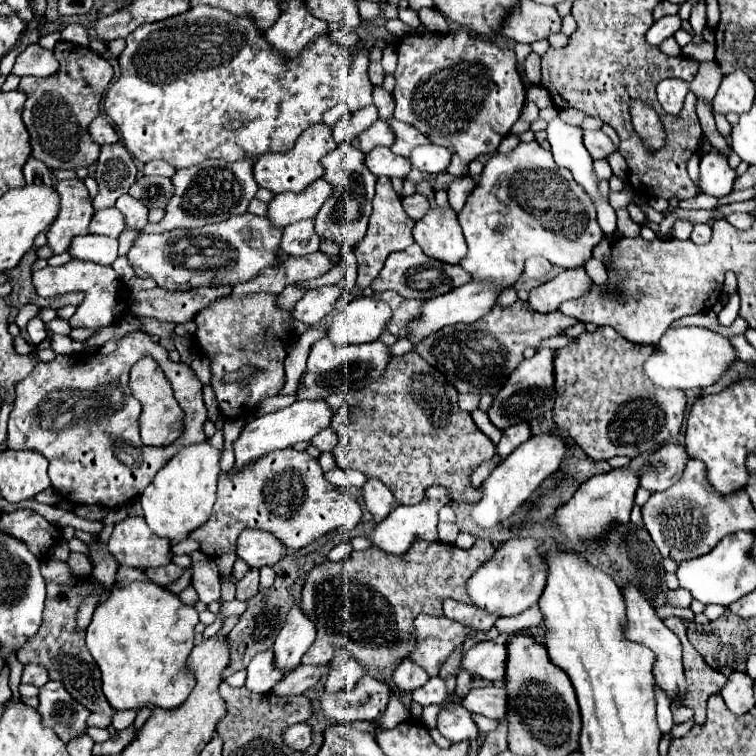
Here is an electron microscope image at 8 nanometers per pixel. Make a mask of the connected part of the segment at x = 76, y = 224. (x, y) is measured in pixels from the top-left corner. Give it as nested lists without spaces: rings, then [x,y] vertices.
[[[81,179],[57,181],[55,191],[61,199],[57,221],[47,231],[47,245],[53,253],[65,253],[71,239],[87,235],[87,225],[95,213],[91,197]]]

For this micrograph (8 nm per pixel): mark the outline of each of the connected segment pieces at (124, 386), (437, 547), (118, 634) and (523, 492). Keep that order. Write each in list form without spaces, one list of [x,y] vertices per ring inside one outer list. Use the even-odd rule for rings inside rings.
[[[137,331],[137,333],[129,333],[125,335],[119,343],[117,349],[113,353],[77,353],[77,355],[55,355],[53,361],[43,363],[37,361],[35,369],[21,379],[15,385],[15,407],[9,415],[9,435],[7,435],[7,445],[9,449],[33,449],[39,451],[41,455],[47,457],[49,461],[49,477],[51,483],[55,487],[55,491],[71,501],[71,503],[85,503],[85,505],[101,505],[101,507],[113,507],[113,503],[127,503],[135,497],[139,497],[143,493],[143,489],[151,483],[151,479],[155,477],[155,473],[177,453],[177,449],[181,445],[189,445],[189,443],[199,443],[205,441],[205,433],[203,433],[203,423],[207,421],[207,409],[201,397],[201,381],[197,379],[197,375],[191,371],[189,365],[185,363],[175,363],[169,359],[167,349],[163,349],[159,343],[151,341],[147,333]],[[141,357],[153,357],[165,377],[171,381],[173,391],[175,391],[175,399],[181,405],[185,419],[183,419],[183,433],[179,435],[177,441],[163,445],[163,447],[151,447],[151,445],[143,445],[141,443],[141,435],[139,435],[139,415],[141,415],[141,403],[131,395],[129,389],[129,371],[131,367],[141,359]],[[59,403],[73,403],[73,411],[71,417],[69,415],[61,415],[61,417],[53,417],[53,405]],[[117,445],[129,445],[129,447],[137,447],[141,449],[139,457],[133,461],[133,465],[129,465],[127,459],[119,459],[117,457]]]
[[[477,539],[467,551],[441,541],[417,541],[403,555],[389,555],[377,547],[369,547],[365,551],[351,551],[343,561],[325,561],[313,567],[299,603],[307,617],[313,619],[315,615],[317,637],[301,663],[327,665],[339,649],[349,651],[369,669],[383,669],[395,661],[403,661],[415,645],[413,625],[409,641],[409,621],[413,623],[419,613],[443,615],[441,603],[447,597],[469,603],[465,581],[493,553],[495,547],[489,539]]]
[[[115,583],[109,597],[97,605],[93,621],[85,631],[87,649],[101,669],[107,701],[115,709],[139,709],[145,705],[179,707],[195,685],[193,675],[185,669],[185,659],[195,645],[193,627],[197,623],[197,611],[157,583]]]
[[[537,435],[525,441],[525,445],[517,447],[493,473],[483,481],[483,497],[475,503],[471,511],[471,519],[479,529],[493,529],[495,525],[507,521],[529,497],[531,493],[559,469],[561,457],[565,453],[565,445],[557,435]]]

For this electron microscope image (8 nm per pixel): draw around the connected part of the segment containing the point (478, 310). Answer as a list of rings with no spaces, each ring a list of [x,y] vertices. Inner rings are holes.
[[[469,281],[463,287],[457,287],[457,289],[449,291],[449,293],[445,293],[445,295],[429,299],[429,301],[425,301],[421,305],[417,319],[413,319],[407,325],[407,333],[409,333],[407,339],[413,345],[419,345],[423,341],[423,337],[429,337],[429,335],[437,333],[437,329],[443,329],[445,325],[473,323],[473,321],[477,321],[477,319],[481,319],[495,305],[495,299],[497,299],[499,293],[501,293],[501,289],[493,289],[489,285],[483,285],[483,283],[477,283],[477,281]]]

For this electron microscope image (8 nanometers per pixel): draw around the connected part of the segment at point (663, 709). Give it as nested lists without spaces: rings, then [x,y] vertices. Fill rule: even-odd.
[[[655,685],[655,703],[657,703],[657,723],[661,733],[669,733],[669,729],[673,727],[673,717],[671,717],[671,703],[669,697],[659,689],[659,685]]]

